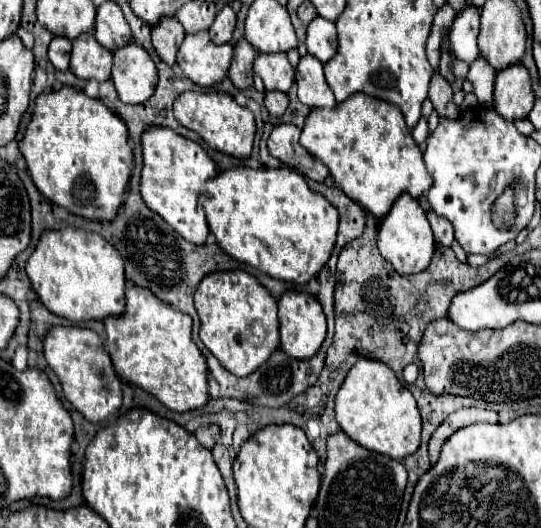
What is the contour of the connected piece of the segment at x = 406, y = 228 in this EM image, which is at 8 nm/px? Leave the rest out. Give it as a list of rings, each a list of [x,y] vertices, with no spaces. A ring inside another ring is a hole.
[[[402,193],[394,201],[390,213],[382,219],[382,223],[378,227],[378,249],[380,249],[380,255],[398,273],[420,273],[420,271],[428,269],[430,259],[436,251],[436,241],[434,241],[434,235],[428,225],[424,209],[408,193]]]

